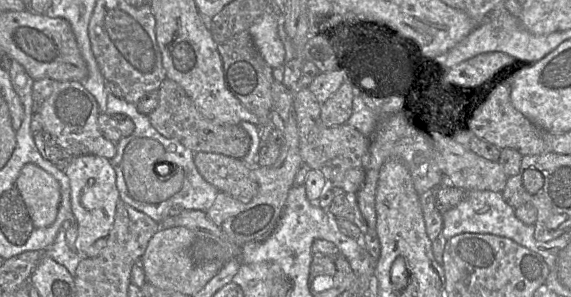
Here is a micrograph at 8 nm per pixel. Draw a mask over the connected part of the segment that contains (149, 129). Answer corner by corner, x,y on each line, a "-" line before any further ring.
113,94
107,95
106,113
124,114
134,123
135,129
128,137
117,143
115,157
110,164
116,174
116,187
120,200
160,224
166,217
166,210
172,205
183,210
206,212
214,203
219,191
208,183
194,164
194,152
179,141
162,136
150,123
147,115
139,113
135,104

